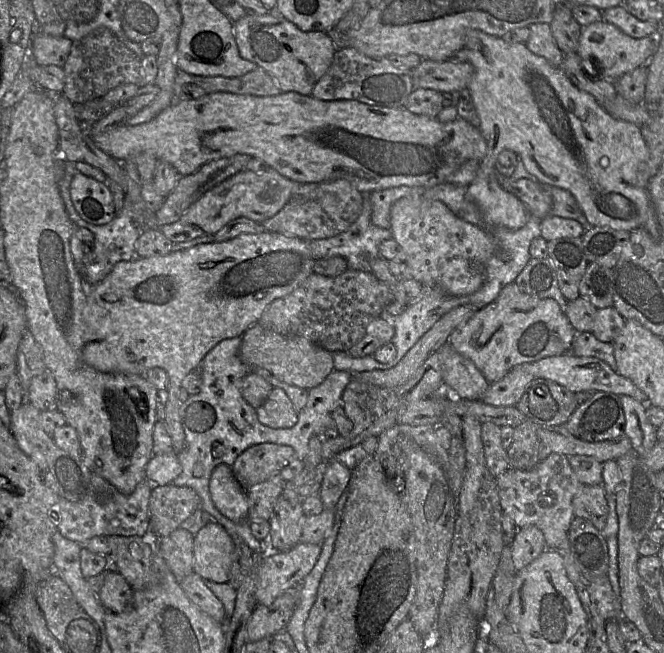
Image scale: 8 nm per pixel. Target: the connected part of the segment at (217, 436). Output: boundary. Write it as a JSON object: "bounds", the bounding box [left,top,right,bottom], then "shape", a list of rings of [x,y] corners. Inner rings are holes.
{"bounds":[173,366,337,557],"shape":[[[249,366],[219,369],[213,372],[204,371],[201,375],[200,393],[190,395],[185,402],[180,404],[178,413],[185,433],[186,446],[177,454],[182,470],[174,479],[173,484],[193,489],[200,497],[201,510],[208,512],[233,539],[241,539],[255,554],[262,557],[270,551],[267,550],[266,543],[257,540],[252,535],[249,516],[247,520],[235,523],[224,516],[213,503],[209,490],[213,470],[219,464],[231,467],[243,451],[262,443],[291,446],[296,458],[303,460],[309,452],[309,442],[313,436],[331,437],[337,434],[337,430],[332,414],[329,413],[325,404],[315,411],[310,411],[311,409],[305,406],[299,412],[297,423],[291,428],[274,429],[263,425],[258,420],[256,410],[245,401],[241,394],[242,380],[251,373],[254,373],[254,370]],[[196,463],[201,463],[203,466],[203,474],[200,477],[193,475],[193,467]]]}

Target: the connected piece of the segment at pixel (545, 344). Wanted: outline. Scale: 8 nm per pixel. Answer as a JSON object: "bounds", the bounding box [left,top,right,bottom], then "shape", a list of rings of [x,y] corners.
{"bounds":[448,283,576,384],"shape":[[[511,283],[501,289],[495,300],[456,327],[449,336],[448,345],[471,360],[492,384],[516,366],[569,352],[576,335],[555,300],[528,295]]]}

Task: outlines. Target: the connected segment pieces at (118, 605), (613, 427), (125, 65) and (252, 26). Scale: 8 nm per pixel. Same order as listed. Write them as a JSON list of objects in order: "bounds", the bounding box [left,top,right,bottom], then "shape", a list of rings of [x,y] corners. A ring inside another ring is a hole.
[{"bounds":[97,569,134,613],"shape":[[[108,569],[105,573],[104,584],[97,597],[106,611],[121,613],[130,604],[134,590],[116,569]]]},{"bounds":[564,392,625,442],"shape":[[[596,392],[578,405],[564,426],[574,437],[587,442],[601,442],[623,436],[625,414],[620,396]]]},{"bounds":[61,27,144,104],"shape":[[[99,27],[87,36],[72,41],[70,53],[62,68],[65,80],[61,94],[74,104],[103,97],[125,83],[133,83],[139,87],[144,85],[141,78],[141,58],[106,27]]]},{"bounds":[233,11,337,95],"shape":[[[271,11],[265,15],[246,14],[233,23],[240,56],[264,69],[282,92],[312,95],[313,88],[331,65],[337,47],[323,31],[304,32],[283,16]]]}]

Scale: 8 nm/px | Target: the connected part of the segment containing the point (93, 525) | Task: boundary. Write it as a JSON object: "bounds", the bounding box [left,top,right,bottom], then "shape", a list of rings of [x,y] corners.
{"bounds":[54,472,152,545],"shape":[[[92,472],[87,493],[82,500],[71,502],[60,497],[54,506],[57,530],[63,537],[81,545],[97,536],[143,537],[149,529],[151,488],[152,483],[145,479],[131,494],[124,495],[102,476]]]}

